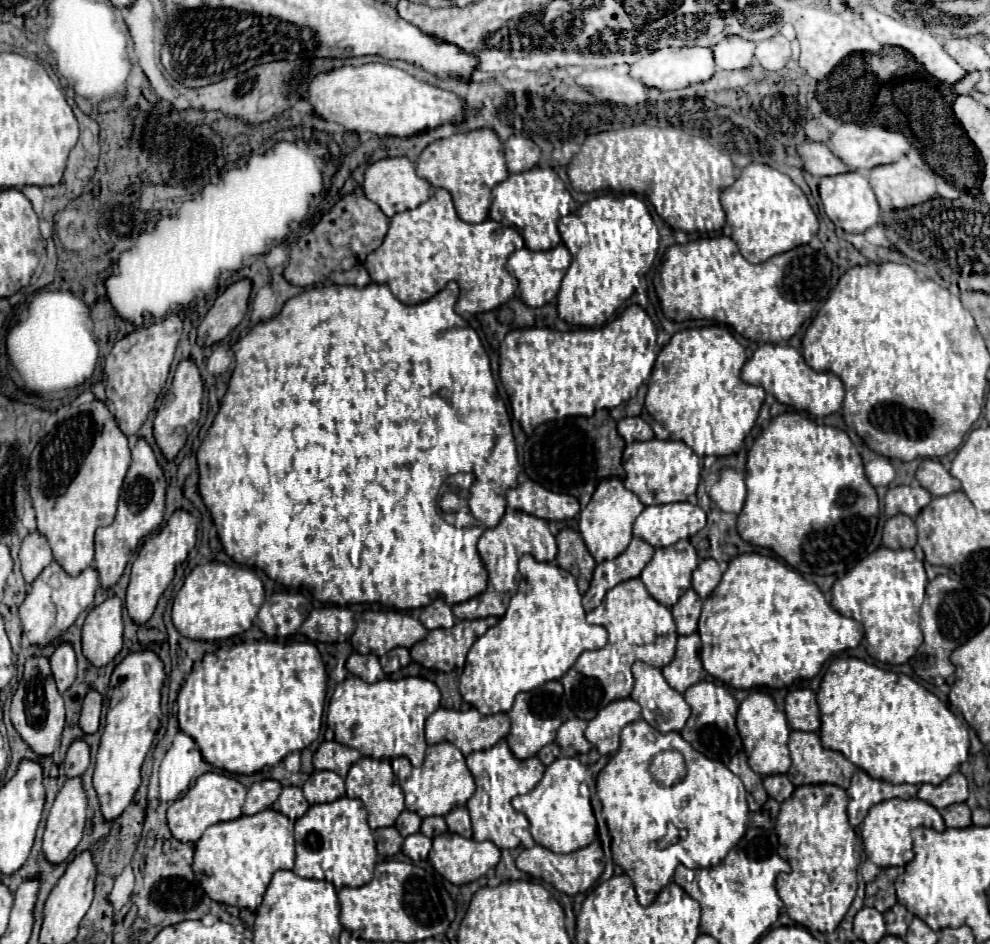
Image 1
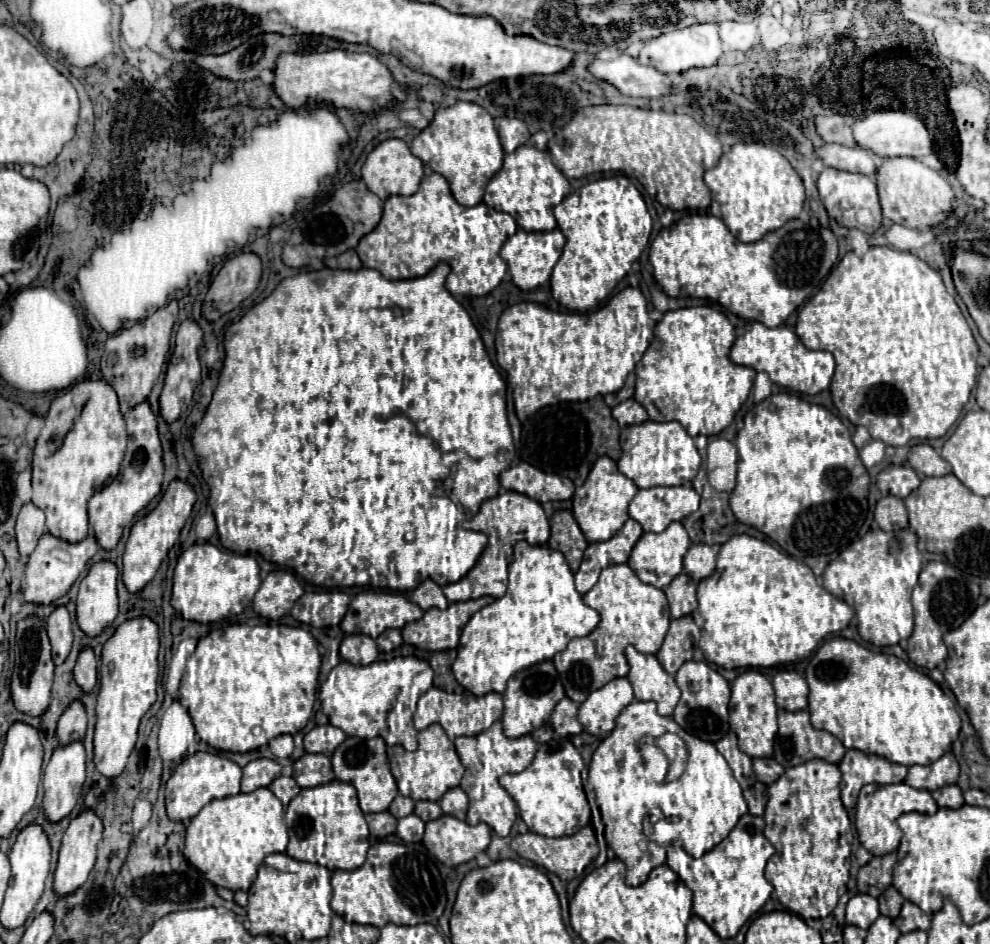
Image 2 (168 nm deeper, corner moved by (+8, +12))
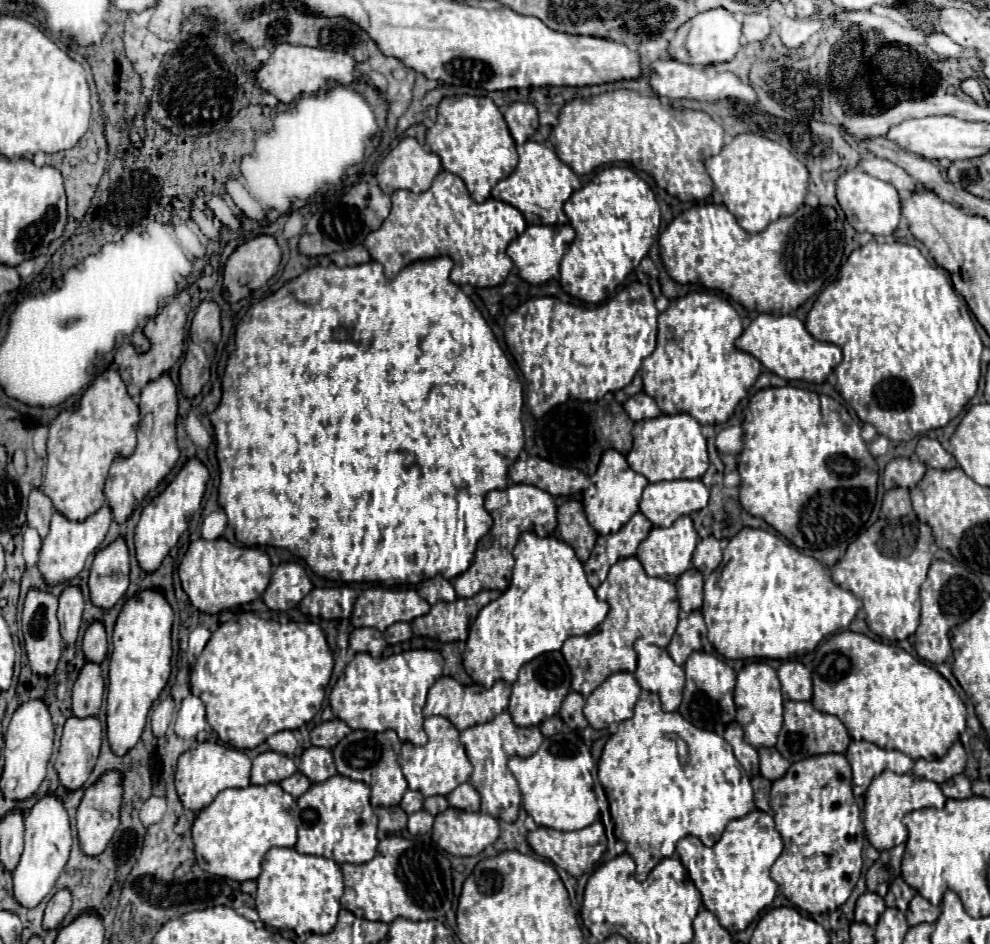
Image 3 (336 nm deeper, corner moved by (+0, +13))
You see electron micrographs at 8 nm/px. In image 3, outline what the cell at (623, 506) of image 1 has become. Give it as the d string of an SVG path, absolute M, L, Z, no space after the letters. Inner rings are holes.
M606 450L602 454L596 474L590 478L590 486L584 490L584 510L586 510L590 526L598 534L618 532L638 512L640 496L642 496L642 490L646 488L646 484L648 484L648 480L628 466L624 454L620 454L616 450Z

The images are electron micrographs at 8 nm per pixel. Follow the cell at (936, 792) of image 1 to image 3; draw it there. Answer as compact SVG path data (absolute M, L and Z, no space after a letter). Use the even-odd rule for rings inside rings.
M956 740L952 744L952 748L948 750L948 754L944 754L944 758L938 758L938 760L916 760L914 768L912 768L912 774L920 776L920 778L926 778L926 780L932 780L936 784L942 784L946 782L948 778L956 776L956 774L962 774L966 766L966 752L962 748L962 742Z

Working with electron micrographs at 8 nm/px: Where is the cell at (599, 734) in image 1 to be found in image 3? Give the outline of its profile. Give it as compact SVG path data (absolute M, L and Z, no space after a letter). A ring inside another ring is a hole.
M616 672L610 674L588 698L584 716L592 728L606 728L612 722L624 722L632 718L634 704L640 698L642 688L634 674Z

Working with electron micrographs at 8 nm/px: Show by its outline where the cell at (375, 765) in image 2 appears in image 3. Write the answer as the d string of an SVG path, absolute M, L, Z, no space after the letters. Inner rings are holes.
M352 730L332 748L332 756L338 772L352 780L362 780L370 786L372 806L396 806L404 796L404 792L408 790L408 782L398 764L398 754L396 754L398 744L402 742L398 740L394 730L386 730L386 732Z

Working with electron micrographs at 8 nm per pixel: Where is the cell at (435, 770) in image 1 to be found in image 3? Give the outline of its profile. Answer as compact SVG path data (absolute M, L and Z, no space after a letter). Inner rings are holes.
M432 716L424 720L424 730L428 734L428 744L426 748L426 758L424 758L424 774L420 778L420 792L424 796L436 796L436 794L450 794L456 786L460 786L462 782L466 782L472 774L472 764L466 756L464 746L460 744L458 738L458 730L456 726L452 726L452 722L448 722L444 716Z

